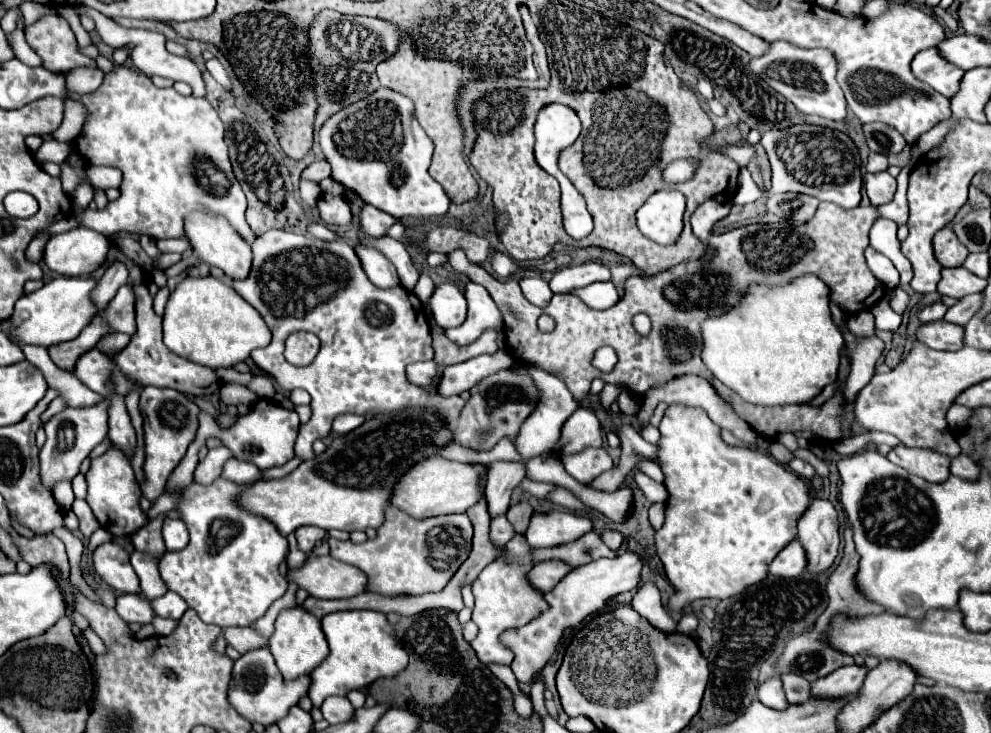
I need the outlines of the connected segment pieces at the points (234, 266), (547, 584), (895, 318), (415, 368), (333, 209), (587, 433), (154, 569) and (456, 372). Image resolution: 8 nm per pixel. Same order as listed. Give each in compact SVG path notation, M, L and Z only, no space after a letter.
M192 212L184 220L184 228L186 228L186 236L188 236L194 252L198 252L198 256L200 256L202 262L220 268L226 276L230 276L234 280L244 280L250 274L250 266L252 266L252 250L250 250L250 244L244 242L234 232L234 228L226 222L226 218L214 216L214 214Z
M552 560L540 562L528 572L528 582L544 594L544 592L552 590L560 582L560 578L564 574L568 574L568 570L570 570L570 566L564 562L552 562Z
M880 300L874 308L872 308L872 314L876 318L876 328L878 330L890 330L894 332L900 324L902 324L902 316L896 314L892 308L890 308L890 302L888 300Z
M430 360L430 362L416 362L416 364L408 366L406 374L408 374L408 380L412 384L430 386L438 378L438 364L434 360Z
M324 194L318 200L318 212L320 218L326 224L336 224L336 226L350 226L352 224L352 212L348 206L348 200L342 196L332 196L332 194Z
M580 406L580 410L576 410L572 418L564 422L560 442L554 450L562 454L574 454L588 446L602 446L600 420L596 418L594 410L590 410L588 406Z
M134 550L130 554L130 564L132 564L132 568L136 570L136 574L140 578L142 592L148 600L160 598L164 592L168 592L168 586L164 586L164 580L160 578L160 570L158 570L160 558L154 558L148 552Z
M498 350L496 354L482 354L468 362L448 366L444 368L444 374L440 378L438 392L442 396L468 392L472 386L476 386L476 382L484 380L484 376L494 374L498 370L506 370L512 364L514 364L514 358L508 352Z

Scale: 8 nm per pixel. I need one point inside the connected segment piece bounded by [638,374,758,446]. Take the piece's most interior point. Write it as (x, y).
(689, 390)

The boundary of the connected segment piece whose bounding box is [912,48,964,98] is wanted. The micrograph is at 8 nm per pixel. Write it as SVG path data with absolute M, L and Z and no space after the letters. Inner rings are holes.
M928 48L916 54L916 58L912 60L912 72L916 78L920 78L946 98L952 98L958 92L960 80L964 76L964 70L940 58L936 48Z

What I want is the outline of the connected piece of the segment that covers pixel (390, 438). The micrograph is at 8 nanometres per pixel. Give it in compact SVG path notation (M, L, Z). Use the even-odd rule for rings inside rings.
M408 408L404 410L404 414L368 418L360 428L348 432L346 436L338 436L332 446L326 448L326 452L302 462L288 476L274 480L258 480L244 488L238 494L238 506L250 514L262 516L264 520L272 522L282 536L292 534L300 526L318 526L324 530L336 528L346 532L366 530L368 526L378 528L382 524L384 508L388 506L388 498L398 476L404 474L414 462L434 456L440 446L448 444L452 440L450 430L452 428L446 422L442 422L438 416L424 408Z

